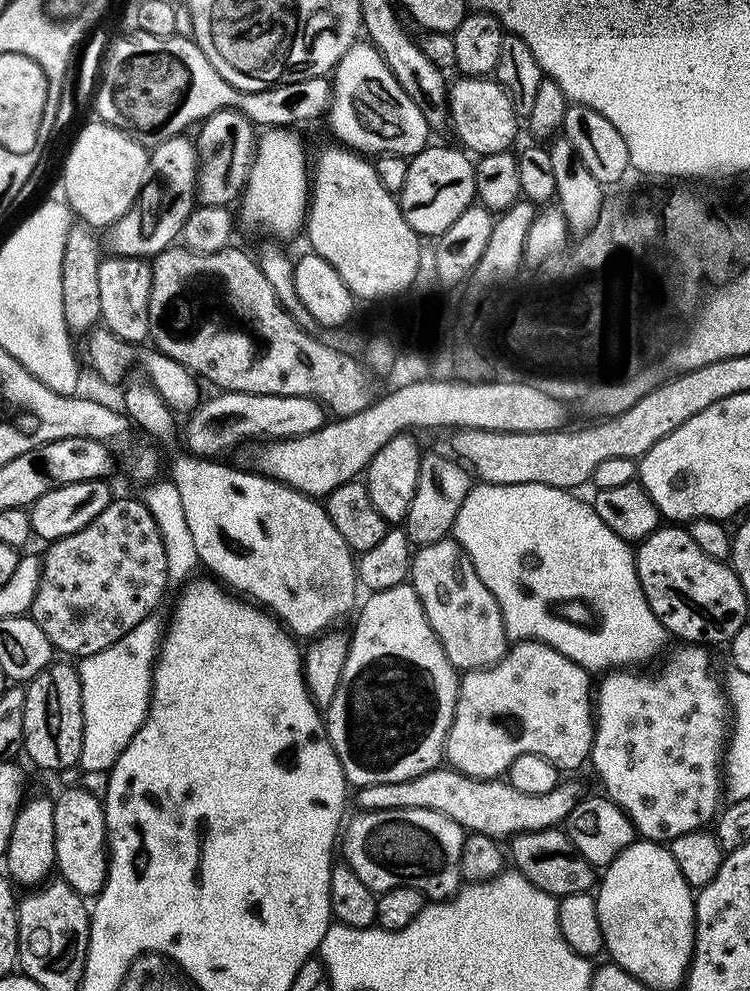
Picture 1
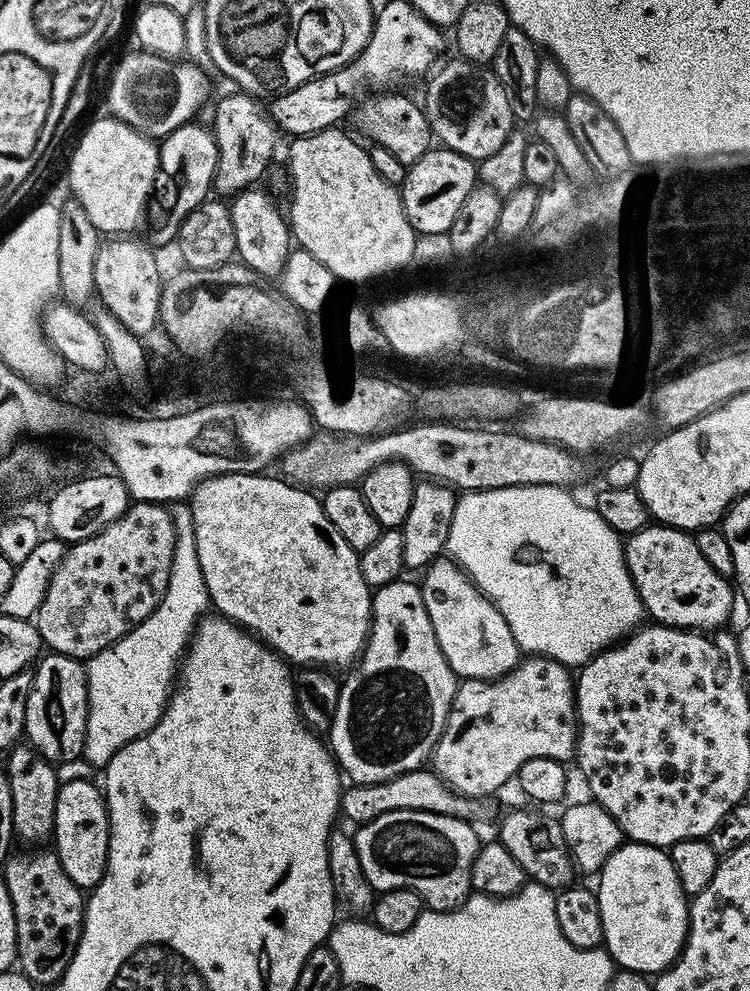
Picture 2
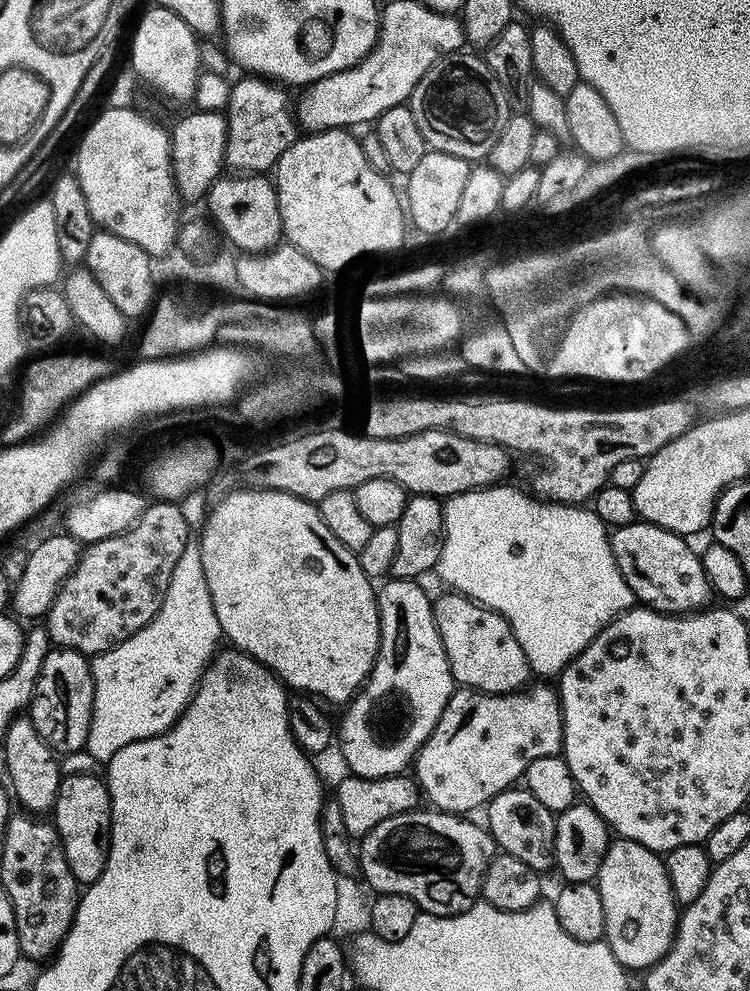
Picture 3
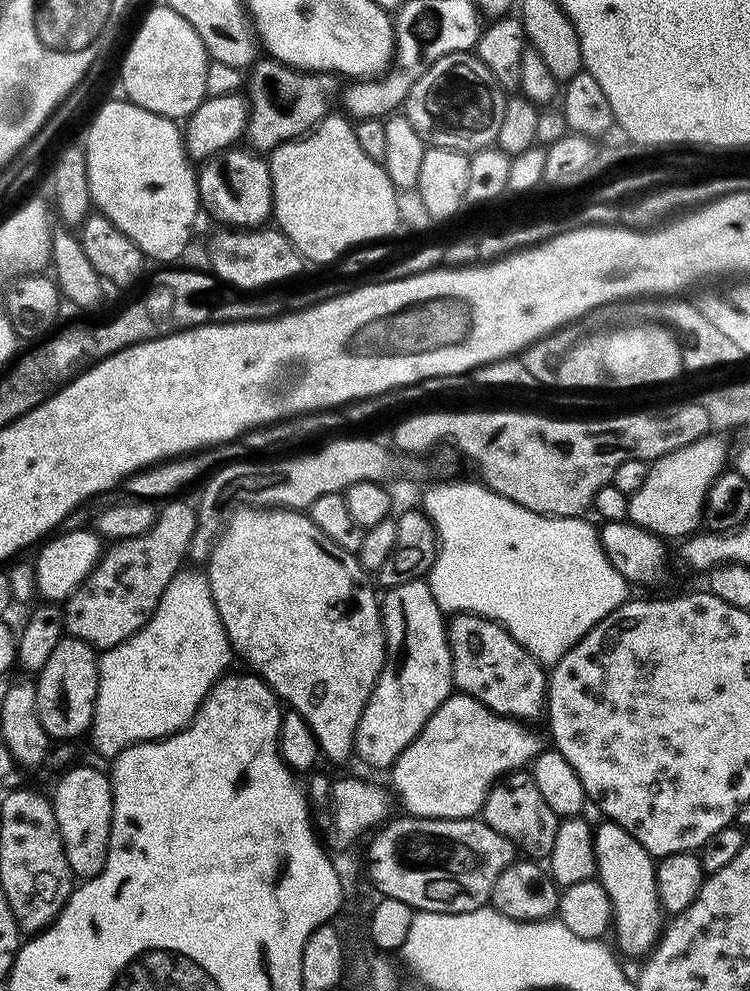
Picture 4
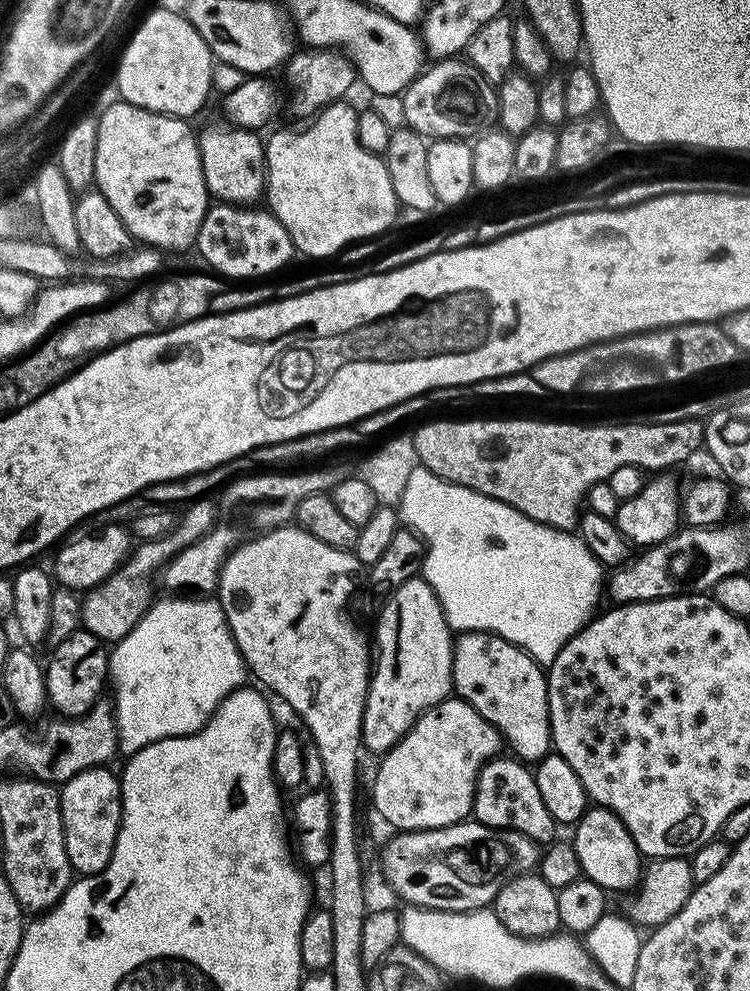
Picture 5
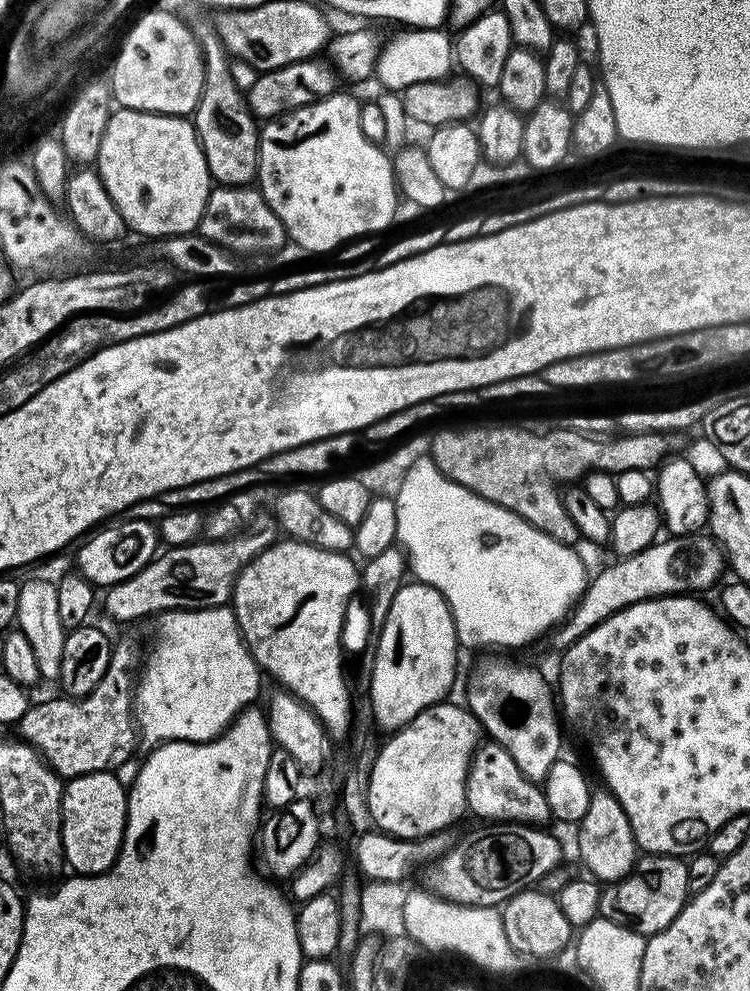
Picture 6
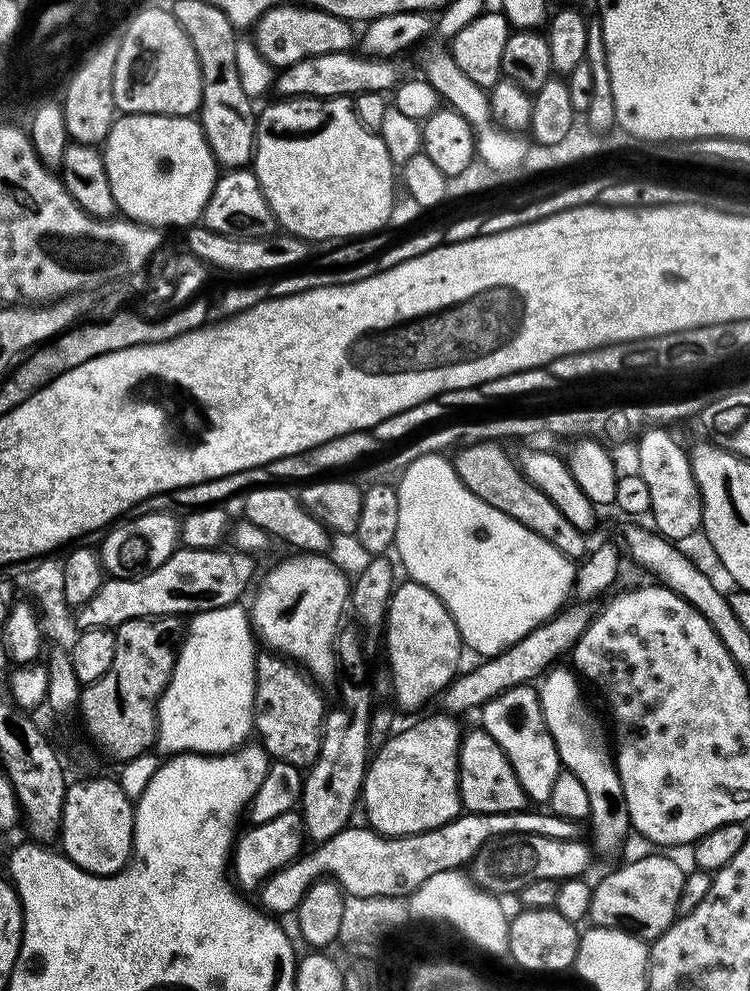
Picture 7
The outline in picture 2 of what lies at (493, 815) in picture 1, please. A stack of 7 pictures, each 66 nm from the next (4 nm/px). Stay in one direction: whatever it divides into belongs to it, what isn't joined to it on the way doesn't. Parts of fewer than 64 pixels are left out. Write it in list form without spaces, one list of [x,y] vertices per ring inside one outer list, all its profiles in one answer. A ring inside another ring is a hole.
[[[427,767],[415,768],[413,772],[384,780],[382,783],[352,784],[345,787],[341,793],[341,813],[346,814],[347,818],[358,826],[394,810],[422,810],[443,816],[468,818],[471,817],[472,804],[473,801],[469,797],[461,796],[460,793],[449,788],[435,772]]]

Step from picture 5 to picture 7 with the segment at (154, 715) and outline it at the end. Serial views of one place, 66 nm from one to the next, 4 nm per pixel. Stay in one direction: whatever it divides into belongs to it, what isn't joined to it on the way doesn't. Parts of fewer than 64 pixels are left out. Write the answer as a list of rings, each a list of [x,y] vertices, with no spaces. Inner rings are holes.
[[[237,602],[218,610],[198,612],[187,621],[188,633],[176,656],[176,664],[174,660],[171,665],[168,685],[155,701],[155,747],[161,748],[164,754],[199,752],[205,756],[218,756],[222,752],[231,752],[241,747],[253,735],[252,707],[256,689],[258,644],[254,639],[249,609],[242,605]]]

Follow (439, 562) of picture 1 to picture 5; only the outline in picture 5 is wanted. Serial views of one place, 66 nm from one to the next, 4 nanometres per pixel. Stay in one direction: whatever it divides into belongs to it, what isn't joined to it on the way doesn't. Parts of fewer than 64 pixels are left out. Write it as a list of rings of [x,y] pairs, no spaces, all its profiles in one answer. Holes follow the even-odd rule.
[[[494,632],[459,633],[452,646],[452,686],[459,699],[474,706],[474,710],[478,710],[486,722],[498,729],[507,747],[509,744],[519,759],[534,764],[549,755],[552,748],[552,727],[548,717],[548,678],[545,669],[518,645],[506,642],[506,638]]]

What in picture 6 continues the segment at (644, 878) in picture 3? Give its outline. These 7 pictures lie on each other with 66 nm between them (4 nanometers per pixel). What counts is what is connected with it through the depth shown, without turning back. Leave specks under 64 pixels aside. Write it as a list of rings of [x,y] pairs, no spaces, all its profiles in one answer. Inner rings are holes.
[[[600,786],[593,791],[590,806],[586,810],[586,818],[582,818],[576,832],[576,848],[580,851],[580,860],[589,868],[591,875],[600,882],[615,882],[631,872],[638,859],[636,839],[630,830],[630,818],[626,818],[626,810],[614,798],[614,794],[607,788]]]

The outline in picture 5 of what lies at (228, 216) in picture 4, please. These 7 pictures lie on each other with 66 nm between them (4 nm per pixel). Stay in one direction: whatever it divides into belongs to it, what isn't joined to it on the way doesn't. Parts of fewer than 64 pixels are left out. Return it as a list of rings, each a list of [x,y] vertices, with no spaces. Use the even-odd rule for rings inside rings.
[[[221,122],[212,124],[198,136],[200,146],[200,161],[202,162],[202,178],[206,182],[206,190],[213,201],[221,204],[235,204],[237,206],[252,206],[256,199],[263,197],[266,192],[266,169],[264,166],[265,141],[260,140],[261,133],[247,128],[237,128],[234,124]]]

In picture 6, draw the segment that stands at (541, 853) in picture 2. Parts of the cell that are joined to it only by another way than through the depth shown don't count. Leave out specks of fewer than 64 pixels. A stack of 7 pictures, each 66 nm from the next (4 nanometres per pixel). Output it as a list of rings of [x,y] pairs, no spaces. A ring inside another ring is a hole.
[[[495,742],[481,743],[472,756],[466,782],[467,811],[484,820],[504,820],[509,825],[544,826],[552,820],[546,794],[537,781],[518,768],[514,758]]]

